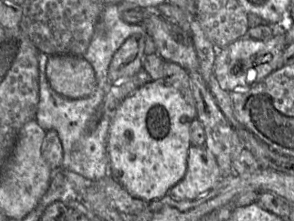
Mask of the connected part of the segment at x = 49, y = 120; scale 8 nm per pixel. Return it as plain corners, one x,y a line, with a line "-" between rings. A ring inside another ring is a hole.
39,52
39,103
36,121
46,132
56,131
63,149
62,170
76,172
90,181
98,181
110,174
107,153
107,136
110,117
104,113
103,101
105,91
97,83
95,91
86,98
68,99
56,93
49,85
46,77
46,65
49,55

